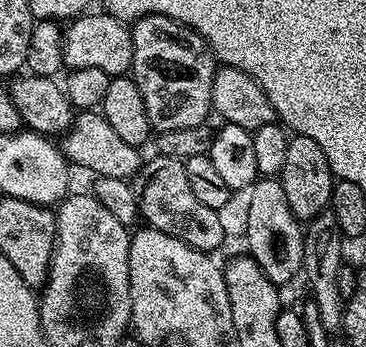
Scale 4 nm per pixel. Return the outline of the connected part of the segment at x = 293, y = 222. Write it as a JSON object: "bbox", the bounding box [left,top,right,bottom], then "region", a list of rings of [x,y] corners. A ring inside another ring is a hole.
{"bbox":[247,177,304,287],"region":[[[260,177],[253,185],[250,219],[247,220],[249,251],[258,267],[266,273],[278,287],[284,287],[301,272],[304,263],[304,229],[302,222],[290,211],[290,203],[286,203],[286,191],[282,191],[279,180],[274,177]]]}

